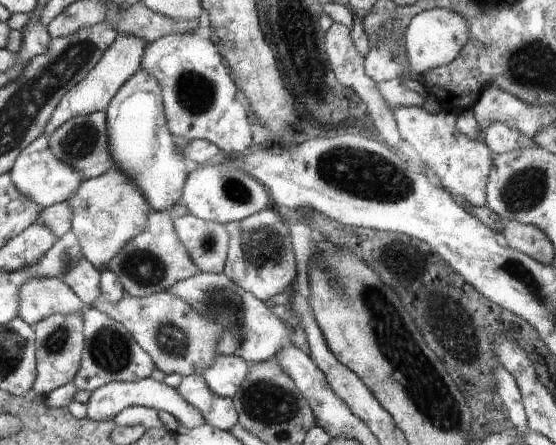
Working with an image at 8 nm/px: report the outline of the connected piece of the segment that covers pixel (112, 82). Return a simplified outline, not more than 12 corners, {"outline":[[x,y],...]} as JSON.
{"outline":[[118,34],[45,125],[106,110],[140,69],[147,42]]}

